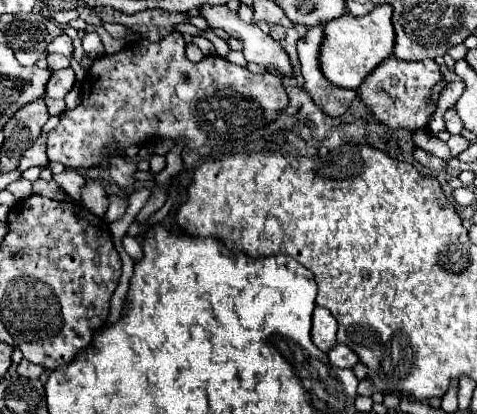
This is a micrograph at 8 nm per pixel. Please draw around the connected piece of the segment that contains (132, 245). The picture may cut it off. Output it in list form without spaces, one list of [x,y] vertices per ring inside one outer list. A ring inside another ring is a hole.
[[[123,236],[123,246],[129,252],[129,256],[133,256],[135,262],[143,260],[143,248],[141,248],[141,244],[133,236]]]

